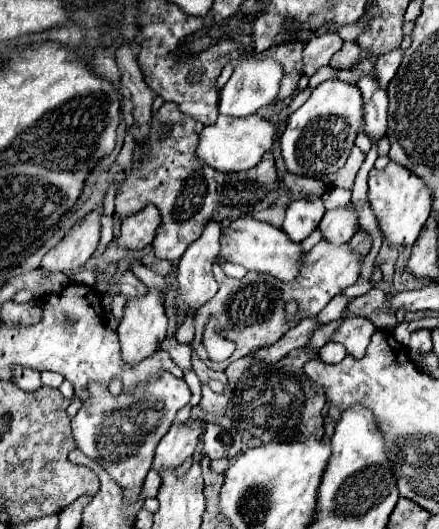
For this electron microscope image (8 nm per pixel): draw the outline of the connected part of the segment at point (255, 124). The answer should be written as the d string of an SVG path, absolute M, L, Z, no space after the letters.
M221 114L215 124L205 126L203 132L199 134L197 158L221 172L249 170L255 164L259 164L259 160L265 152L271 150L275 136L277 136L277 126L259 114L251 114L245 118L233 118L233 116Z

